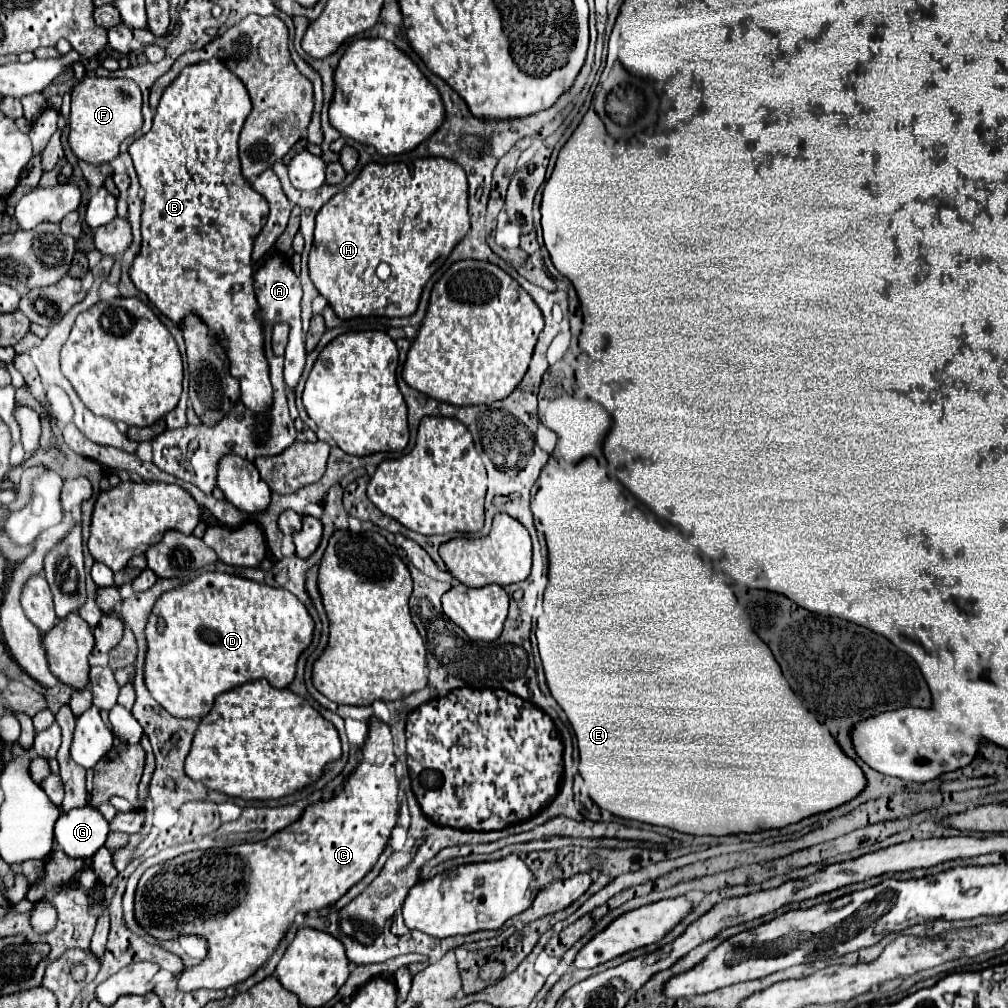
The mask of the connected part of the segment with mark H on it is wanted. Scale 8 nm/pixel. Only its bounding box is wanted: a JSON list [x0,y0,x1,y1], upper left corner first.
[308,158,468,320]

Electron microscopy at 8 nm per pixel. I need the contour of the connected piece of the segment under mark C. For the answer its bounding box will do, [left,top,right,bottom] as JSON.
[134,718,398,990]

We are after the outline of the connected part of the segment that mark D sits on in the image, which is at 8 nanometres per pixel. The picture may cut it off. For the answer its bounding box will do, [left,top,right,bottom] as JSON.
[144,572,314,720]

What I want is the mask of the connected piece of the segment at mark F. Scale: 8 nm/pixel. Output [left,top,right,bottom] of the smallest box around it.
[70,76,142,164]

